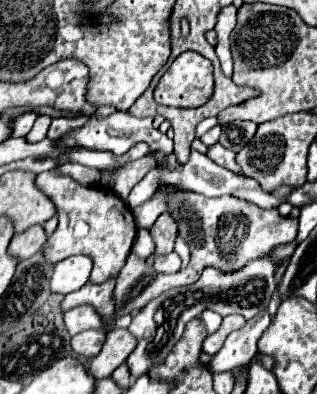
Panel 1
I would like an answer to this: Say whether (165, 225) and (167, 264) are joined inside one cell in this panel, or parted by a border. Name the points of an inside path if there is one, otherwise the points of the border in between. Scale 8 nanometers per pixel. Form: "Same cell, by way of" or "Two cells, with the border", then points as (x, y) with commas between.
Two cells, with the border (153, 265), (155, 258), (158, 255), (167, 255), (169, 254), (169, 252), (174, 252)

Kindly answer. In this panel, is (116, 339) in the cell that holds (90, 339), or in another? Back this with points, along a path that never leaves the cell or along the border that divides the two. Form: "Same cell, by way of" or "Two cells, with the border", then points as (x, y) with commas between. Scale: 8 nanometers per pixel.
Two cells, with the border (89, 360), (99, 355), (99, 352), (103, 349), (104, 341), (107, 339), (107, 334)

